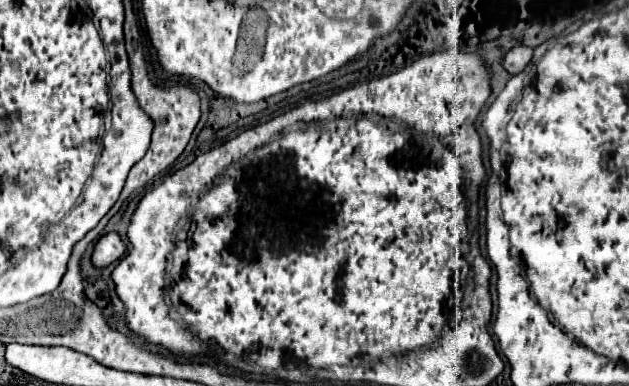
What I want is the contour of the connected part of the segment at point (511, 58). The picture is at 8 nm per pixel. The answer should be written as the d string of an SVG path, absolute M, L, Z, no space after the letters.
M515 46L515 48L511 48L511 50L505 54L505 58L503 58L503 68L505 68L509 74L517 74L517 72L521 72L521 70L527 66L527 62L531 60L531 54L533 54L531 48L527 48L527 46Z

